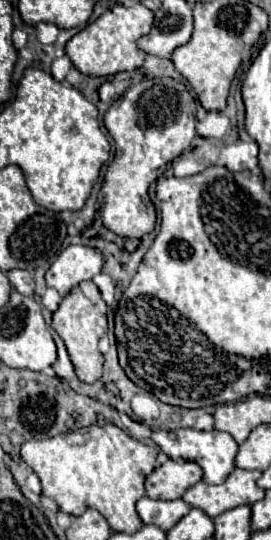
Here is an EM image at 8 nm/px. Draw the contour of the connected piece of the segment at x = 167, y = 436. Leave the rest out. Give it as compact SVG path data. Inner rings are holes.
M176 429L176 431L154 430L150 439L170 457L170 459L186 459L194 461L204 469L202 481L208 485L220 485L234 469L234 459L238 453L238 443L230 433L224 431L196 431L196 429Z

